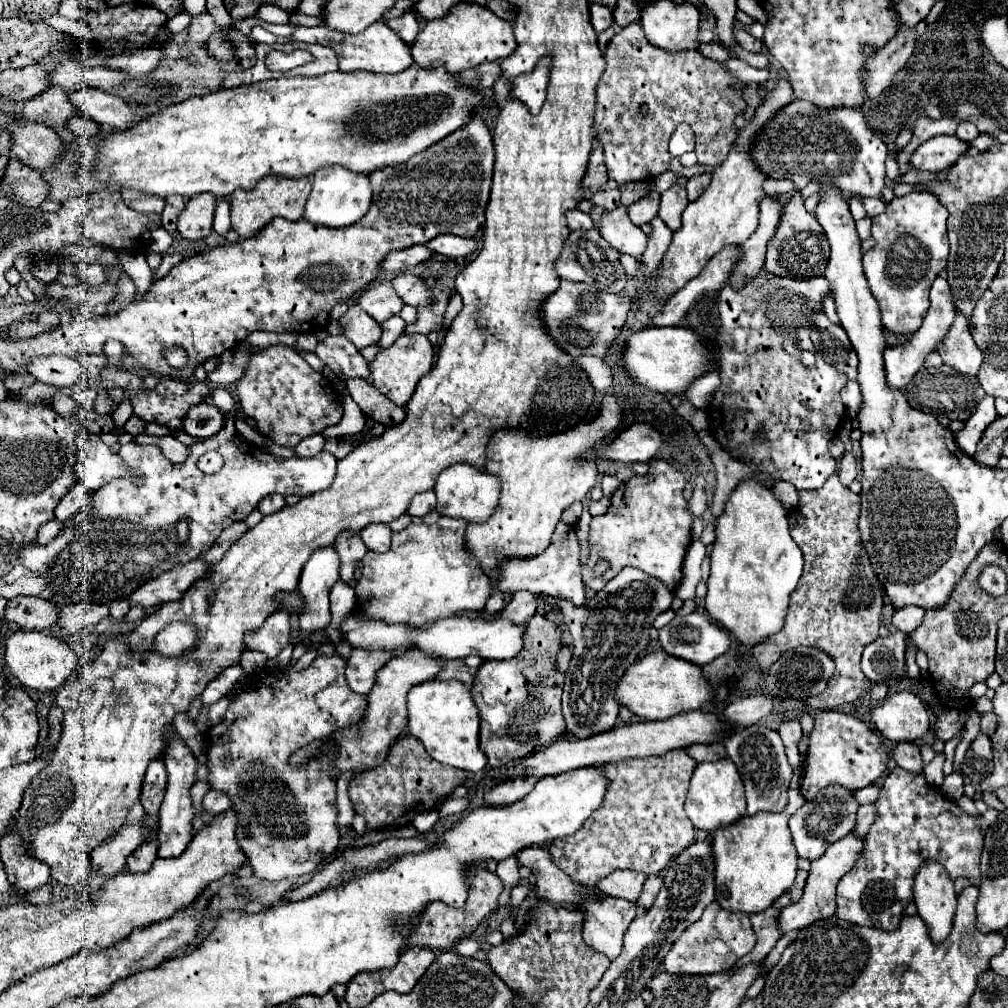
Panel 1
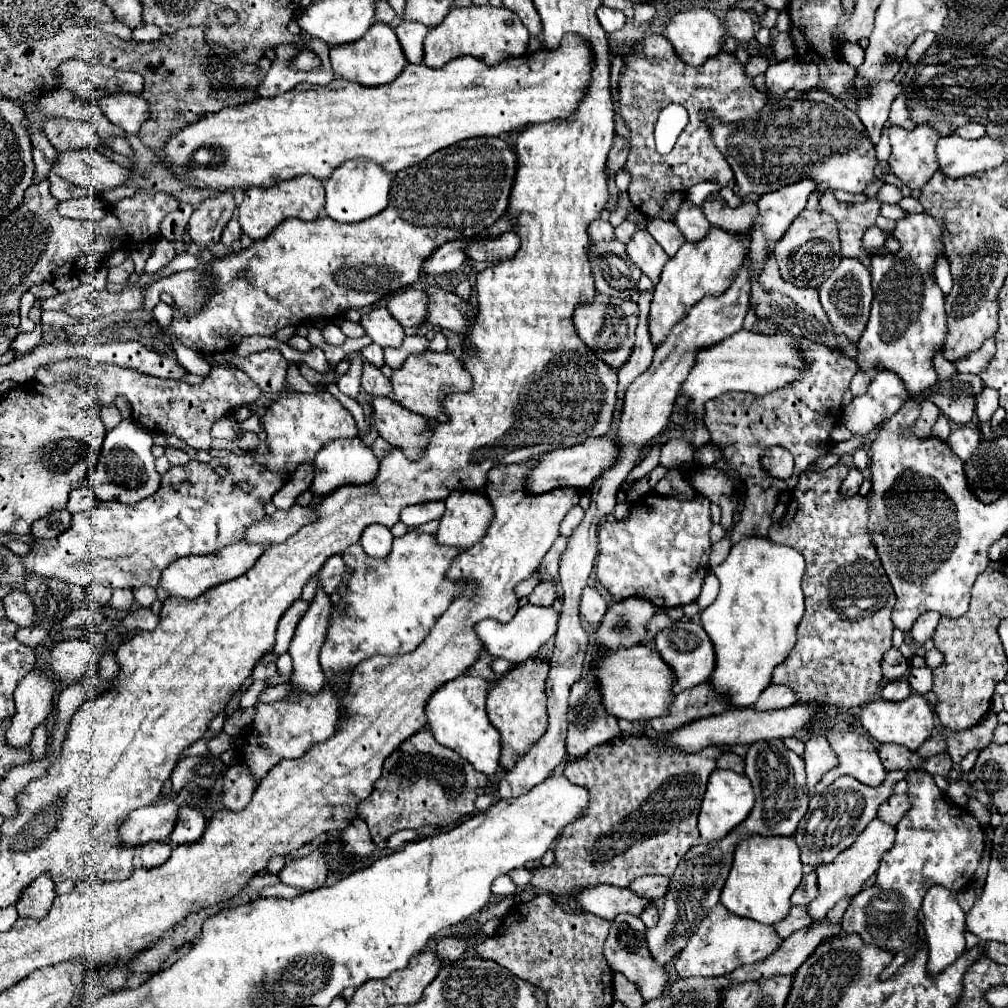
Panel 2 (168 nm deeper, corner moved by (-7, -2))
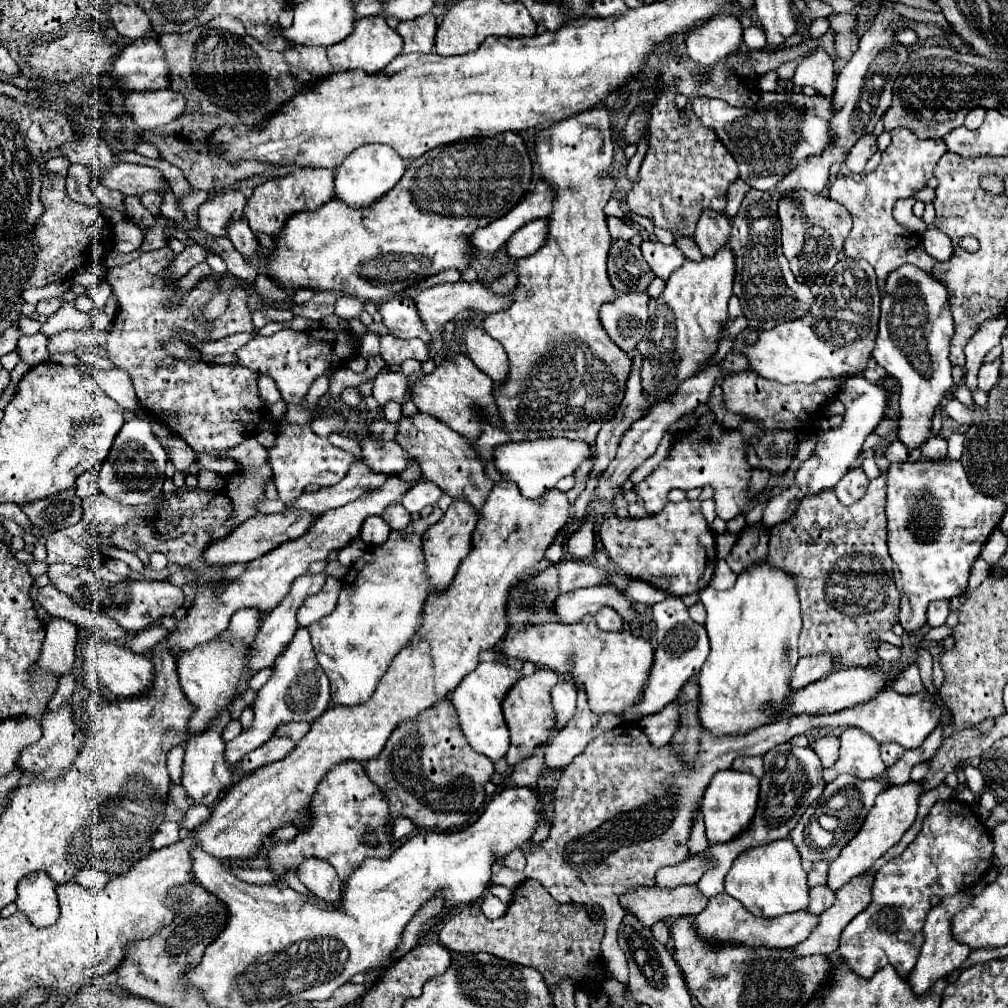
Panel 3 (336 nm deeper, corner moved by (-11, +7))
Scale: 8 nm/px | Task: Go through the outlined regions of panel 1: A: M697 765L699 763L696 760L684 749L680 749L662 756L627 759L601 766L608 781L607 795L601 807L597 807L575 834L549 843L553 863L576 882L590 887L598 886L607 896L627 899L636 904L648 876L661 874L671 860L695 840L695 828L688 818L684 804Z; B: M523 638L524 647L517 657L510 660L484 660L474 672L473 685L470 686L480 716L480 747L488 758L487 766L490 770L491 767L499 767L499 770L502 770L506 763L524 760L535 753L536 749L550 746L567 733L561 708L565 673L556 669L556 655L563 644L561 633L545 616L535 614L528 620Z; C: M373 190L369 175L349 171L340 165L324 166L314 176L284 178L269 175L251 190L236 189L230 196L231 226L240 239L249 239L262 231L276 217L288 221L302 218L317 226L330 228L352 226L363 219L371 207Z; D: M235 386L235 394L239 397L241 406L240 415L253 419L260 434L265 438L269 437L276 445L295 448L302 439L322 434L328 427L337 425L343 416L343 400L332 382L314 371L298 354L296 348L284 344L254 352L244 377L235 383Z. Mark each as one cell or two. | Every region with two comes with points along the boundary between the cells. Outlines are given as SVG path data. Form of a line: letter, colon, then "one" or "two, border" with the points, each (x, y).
A: two, border (648, 875), (644, 872), (628, 868), (616, 869), (602, 878), (597, 885)
B: one
C: two, border (312, 177), (311, 189), (304, 203), (303, 217)
D: one

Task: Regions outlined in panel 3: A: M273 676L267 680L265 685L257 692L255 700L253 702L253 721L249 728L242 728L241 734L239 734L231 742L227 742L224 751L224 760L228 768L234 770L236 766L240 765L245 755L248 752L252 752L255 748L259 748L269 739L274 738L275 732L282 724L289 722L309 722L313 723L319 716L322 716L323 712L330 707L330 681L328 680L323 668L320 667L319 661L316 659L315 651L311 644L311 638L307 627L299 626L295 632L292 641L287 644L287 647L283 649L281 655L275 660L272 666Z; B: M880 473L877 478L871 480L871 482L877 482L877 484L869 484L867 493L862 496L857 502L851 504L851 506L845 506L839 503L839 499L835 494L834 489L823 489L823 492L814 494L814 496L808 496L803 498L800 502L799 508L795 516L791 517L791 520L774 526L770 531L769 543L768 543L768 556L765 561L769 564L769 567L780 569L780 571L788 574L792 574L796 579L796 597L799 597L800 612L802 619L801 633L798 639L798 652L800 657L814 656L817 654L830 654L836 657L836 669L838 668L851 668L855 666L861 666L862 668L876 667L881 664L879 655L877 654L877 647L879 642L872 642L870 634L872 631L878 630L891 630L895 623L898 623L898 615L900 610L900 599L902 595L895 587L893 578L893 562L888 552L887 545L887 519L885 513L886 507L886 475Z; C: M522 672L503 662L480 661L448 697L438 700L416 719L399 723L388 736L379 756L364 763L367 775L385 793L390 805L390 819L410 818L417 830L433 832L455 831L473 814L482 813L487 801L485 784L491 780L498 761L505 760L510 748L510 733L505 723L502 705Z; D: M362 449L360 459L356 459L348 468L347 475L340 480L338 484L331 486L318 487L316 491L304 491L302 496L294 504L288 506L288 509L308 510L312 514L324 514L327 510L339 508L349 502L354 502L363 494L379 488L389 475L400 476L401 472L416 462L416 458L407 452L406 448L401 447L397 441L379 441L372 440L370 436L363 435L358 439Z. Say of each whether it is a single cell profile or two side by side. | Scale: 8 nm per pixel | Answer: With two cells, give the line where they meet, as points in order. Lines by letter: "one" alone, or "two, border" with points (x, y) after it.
A: one
B: one
C: two, border (448, 697), (455, 708), (458, 726), (466, 741), (495, 764)
D: two, border (359, 460), (375, 471), (388, 475)

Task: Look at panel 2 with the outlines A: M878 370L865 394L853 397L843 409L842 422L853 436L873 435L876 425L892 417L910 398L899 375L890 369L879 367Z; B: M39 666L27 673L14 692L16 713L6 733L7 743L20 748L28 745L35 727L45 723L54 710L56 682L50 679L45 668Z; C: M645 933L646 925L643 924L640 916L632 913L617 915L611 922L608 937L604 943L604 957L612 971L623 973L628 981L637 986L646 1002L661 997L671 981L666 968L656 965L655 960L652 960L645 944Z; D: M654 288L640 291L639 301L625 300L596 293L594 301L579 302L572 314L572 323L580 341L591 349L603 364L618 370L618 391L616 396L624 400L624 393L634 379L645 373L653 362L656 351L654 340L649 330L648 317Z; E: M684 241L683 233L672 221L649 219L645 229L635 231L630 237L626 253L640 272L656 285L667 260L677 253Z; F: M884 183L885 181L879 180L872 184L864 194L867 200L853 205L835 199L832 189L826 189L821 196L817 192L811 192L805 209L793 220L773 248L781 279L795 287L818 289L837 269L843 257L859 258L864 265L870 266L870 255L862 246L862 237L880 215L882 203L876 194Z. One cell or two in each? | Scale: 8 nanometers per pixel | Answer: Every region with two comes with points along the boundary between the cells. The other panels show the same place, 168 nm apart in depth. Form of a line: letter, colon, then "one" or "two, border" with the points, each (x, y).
A: one
B: one
C: one
D: two, border (637, 303), (638, 314), (634, 344), (625, 362), (617, 369)
E: two, border (645, 228), (652, 238), (670, 255)
F: two, border (818, 195), (818, 206), (837, 225), (841, 258)

